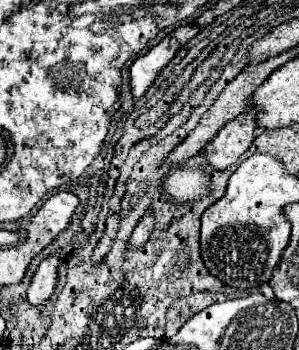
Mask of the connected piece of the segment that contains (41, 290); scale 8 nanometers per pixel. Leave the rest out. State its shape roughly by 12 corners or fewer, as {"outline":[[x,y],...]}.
{"outline":[[48,255],[36,267],[28,287],[32,305],[54,293],[58,263]]}

